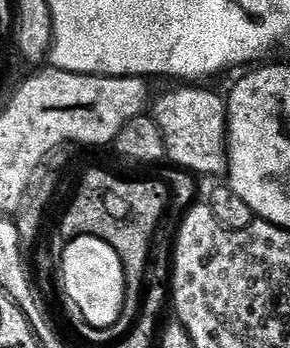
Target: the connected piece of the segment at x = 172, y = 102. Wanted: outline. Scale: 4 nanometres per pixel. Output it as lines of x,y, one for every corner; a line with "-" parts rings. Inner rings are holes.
174,86
152,104
152,118
158,123
158,129
166,143
166,160
191,174
218,176
226,172
226,102
220,95
209,92
202,86

